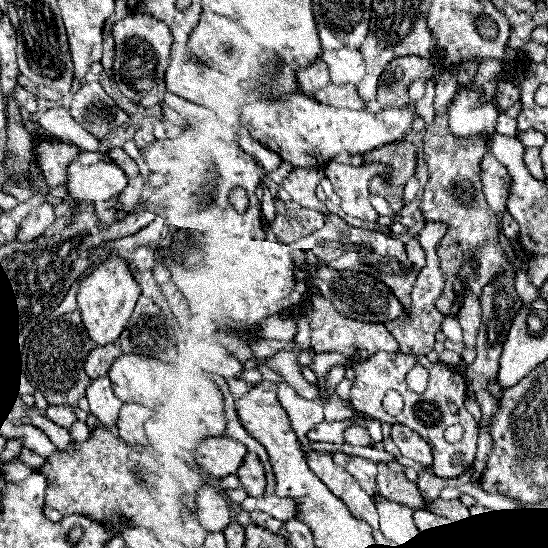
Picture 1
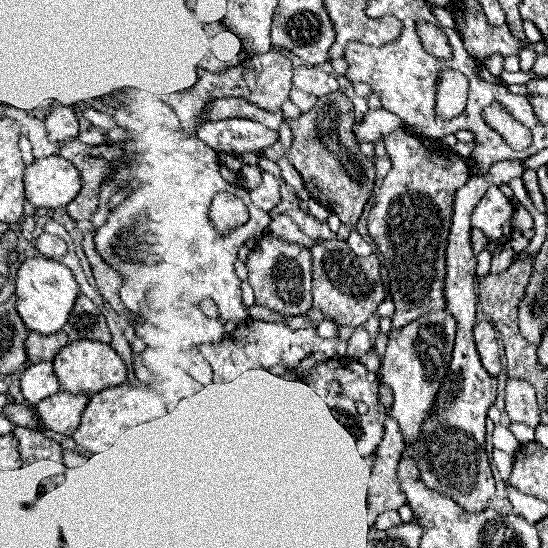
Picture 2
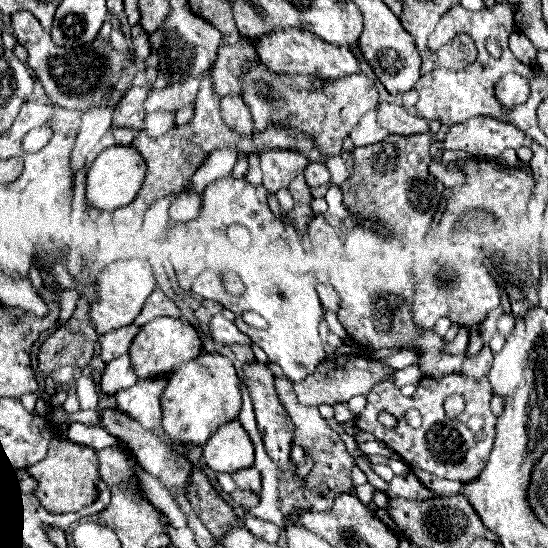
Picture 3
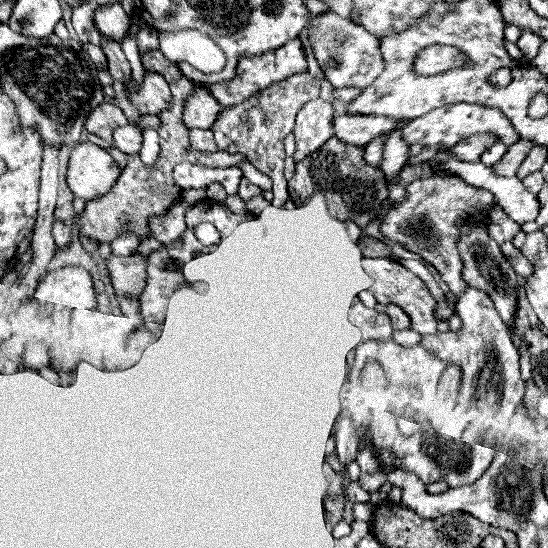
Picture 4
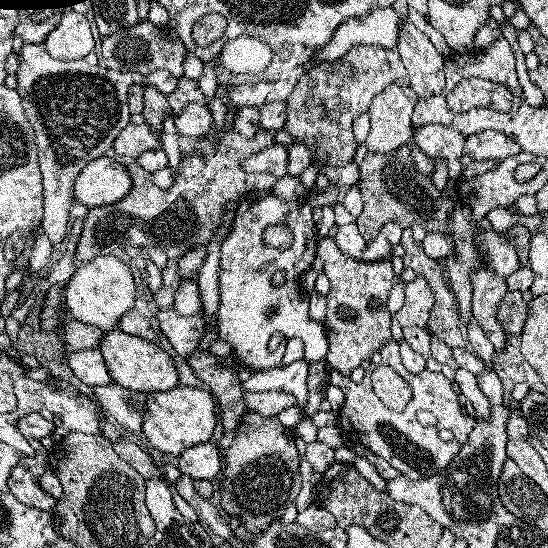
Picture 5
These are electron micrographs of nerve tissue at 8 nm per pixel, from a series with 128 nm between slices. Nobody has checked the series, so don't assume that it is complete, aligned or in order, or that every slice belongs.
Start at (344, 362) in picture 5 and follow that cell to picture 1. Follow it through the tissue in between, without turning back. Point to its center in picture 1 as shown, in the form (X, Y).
(359, 297)

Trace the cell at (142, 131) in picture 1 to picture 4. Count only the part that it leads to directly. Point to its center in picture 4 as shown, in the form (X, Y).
(201, 109)

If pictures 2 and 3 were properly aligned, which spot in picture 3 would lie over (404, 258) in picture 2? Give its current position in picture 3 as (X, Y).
(502, 257)

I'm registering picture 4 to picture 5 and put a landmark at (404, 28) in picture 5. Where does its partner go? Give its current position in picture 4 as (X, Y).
(326, 35)

